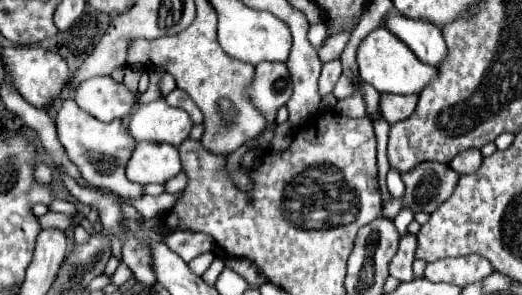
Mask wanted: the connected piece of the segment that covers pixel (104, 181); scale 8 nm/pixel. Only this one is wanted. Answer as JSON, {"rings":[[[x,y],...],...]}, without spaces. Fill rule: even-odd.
{"rings":[[[65,100],[61,104],[61,110],[57,112],[57,134],[59,140],[69,156],[69,160],[77,166],[81,176],[97,188],[111,190],[119,196],[127,198],[141,198],[141,184],[135,184],[127,180],[125,166],[131,158],[131,152],[135,150],[135,138],[127,132],[127,128],[121,124],[121,120],[113,120],[109,124],[95,120],[85,110],[81,110],[75,100]],[[93,156],[101,156],[101,160],[93,160]]]}

